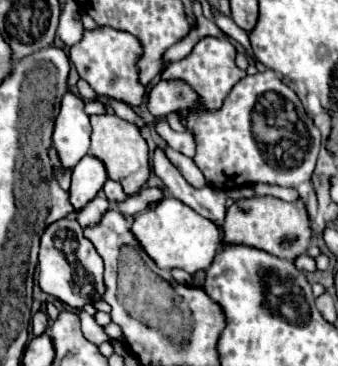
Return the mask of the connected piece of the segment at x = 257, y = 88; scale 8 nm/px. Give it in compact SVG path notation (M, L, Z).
M271 71L247 75L243 77L225 97L223 107L217 111L191 111L187 115L187 131L195 137L197 151L195 151L195 165L205 175L207 185L221 189L221 175L225 177L225 185L231 187L245 187L255 183L269 183L279 187L299 187L301 183L309 181L315 169L315 161L319 155L321 133L313 125L311 117L305 113L299 97Z

